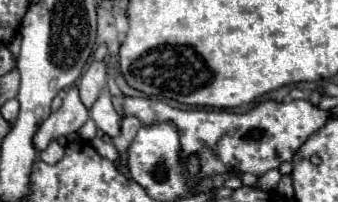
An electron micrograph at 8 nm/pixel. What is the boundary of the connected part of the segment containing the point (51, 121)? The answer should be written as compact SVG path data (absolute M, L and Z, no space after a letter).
M70 87L68 93L66 93L66 97L64 97L62 107L56 113L52 113L42 123L42 127L36 131L36 135L34 135L36 149L42 151L42 149L48 147L48 143L52 139L76 133L88 121L88 117L90 117L90 111L80 101L78 87Z

